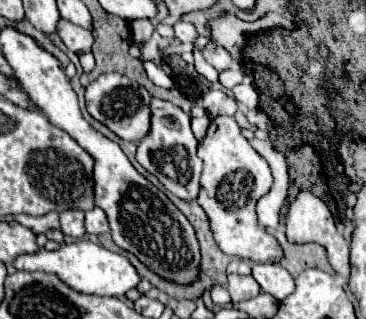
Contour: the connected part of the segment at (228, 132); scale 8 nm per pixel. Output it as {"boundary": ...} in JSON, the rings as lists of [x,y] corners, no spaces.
{"boundary":[[[216,117],[210,121],[208,133],[198,147],[198,157],[204,161],[204,171],[200,181],[202,189],[196,201],[210,219],[210,229],[218,247],[228,255],[254,263],[280,261],[282,249],[278,241],[258,225],[254,211],[256,201],[272,187],[272,173],[264,157],[260,157],[248,139],[244,139],[234,117]]]}

